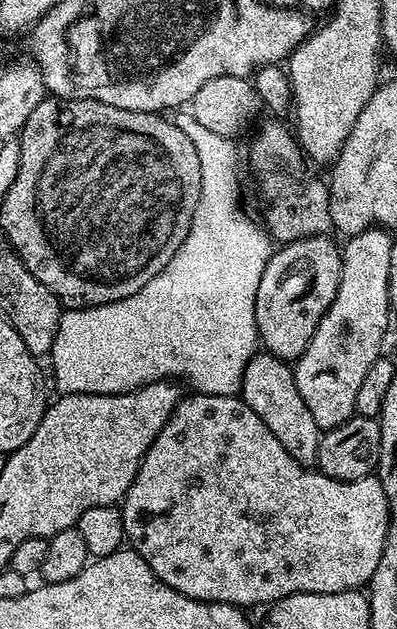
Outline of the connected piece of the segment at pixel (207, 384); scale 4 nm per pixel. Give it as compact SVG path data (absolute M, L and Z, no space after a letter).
M181 113L185 115L176 116L175 122L187 137L191 137L191 145L195 145L195 153L199 153L199 171L201 173L201 188L199 189L199 201L195 205L193 220L189 226L187 237L183 245L171 257L171 261L159 274L151 277L139 293L135 293L126 299L120 299L107 305L98 307L74 307L62 310L59 321L59 333L55 333L55 345L51 352L53 359L53 379L57 382L58 392L66 395L75 393L91 393L92 395L122 395L128 391L138 391L140 387L145 387L149 383L159 383L162 381L177 381L186 379L190 383L194 392L202 395L237 395L241 390L243 373L251 361L253 355L259 351L259 336L255 325L255 297L259 293L259 280L263 277L263 269L267 265L271 254L271 240L260 226L257 227L245 216L245 211L237 207L241 203L241 183L237 180L237 147L232 138L211 133L204 125L199 125L199 121L191 113Z

